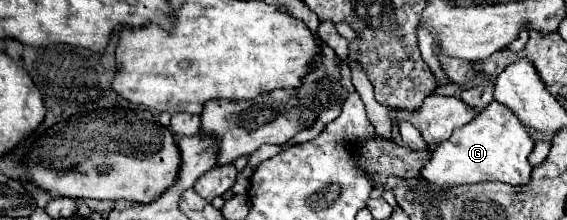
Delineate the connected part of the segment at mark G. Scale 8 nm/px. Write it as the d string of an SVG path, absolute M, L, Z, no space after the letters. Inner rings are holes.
M492 102L482 110L482 114L476 116L474 122L458 128L452 132L452 136L438 144L438 148L432 152L430 162L424 166L422 176L436 186L456 186L456 184L476 184L476 182L486 182L486 180L498 180L506 182L512 186L526 184L530 180L532 166L528 162L530 152L534 150L534 138L508 110L508 106L500 102Z

